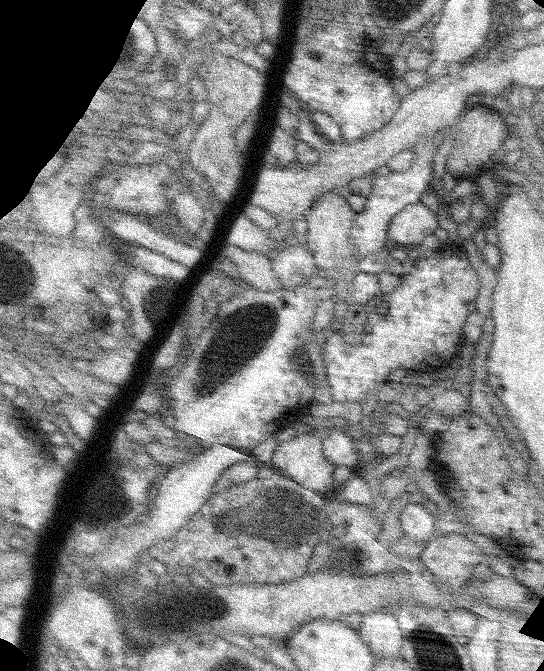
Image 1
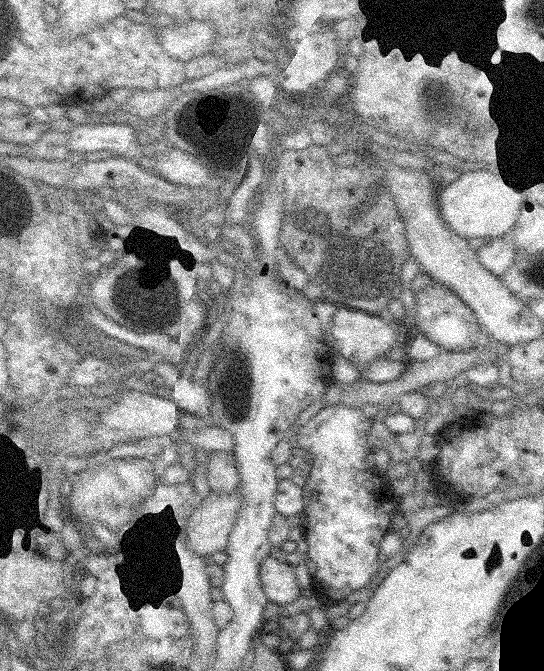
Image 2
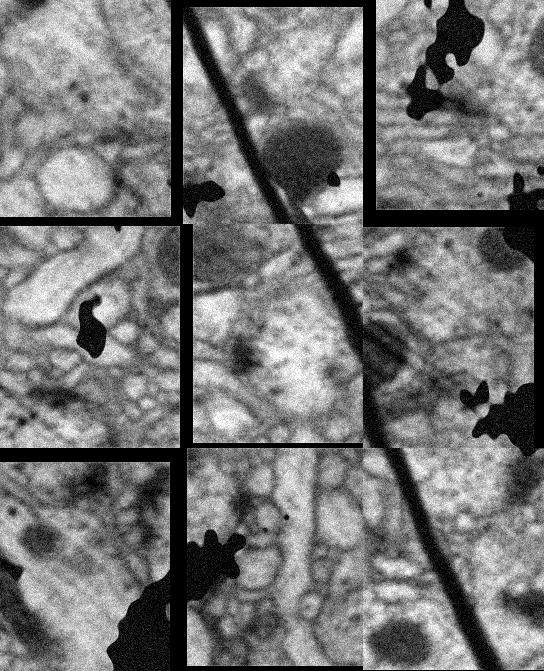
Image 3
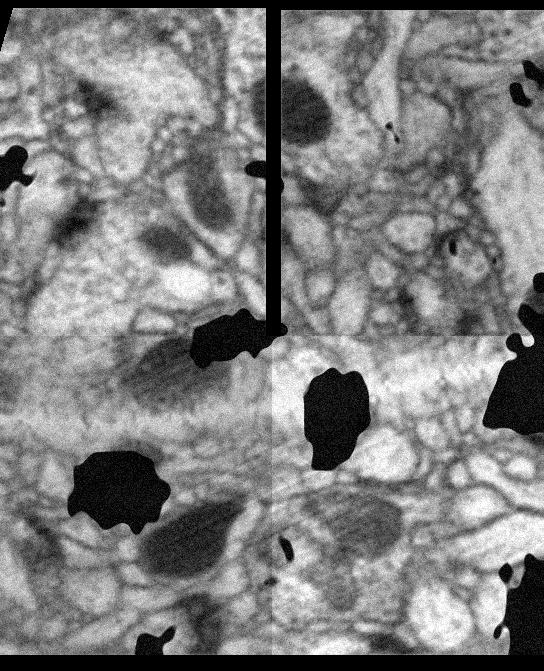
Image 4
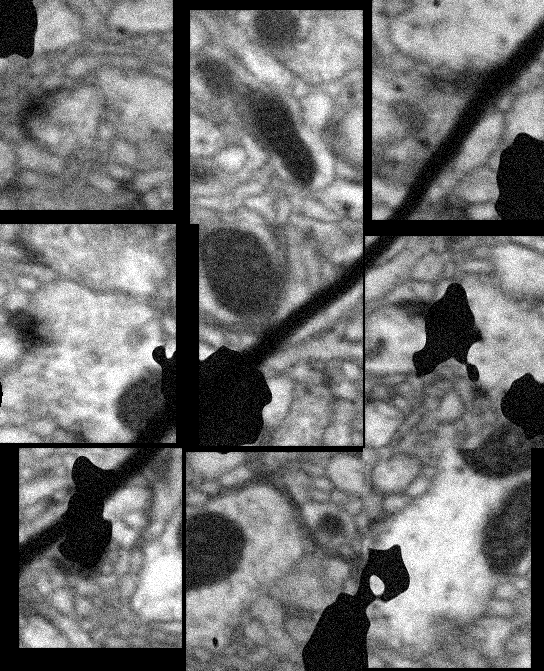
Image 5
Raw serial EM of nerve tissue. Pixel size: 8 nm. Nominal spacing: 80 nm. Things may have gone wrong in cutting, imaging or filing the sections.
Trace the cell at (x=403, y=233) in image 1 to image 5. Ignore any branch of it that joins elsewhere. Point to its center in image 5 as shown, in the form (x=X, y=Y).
(x=356, y=475)

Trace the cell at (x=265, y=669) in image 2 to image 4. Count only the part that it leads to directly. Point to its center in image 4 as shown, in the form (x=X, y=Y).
(x=426, y=119)

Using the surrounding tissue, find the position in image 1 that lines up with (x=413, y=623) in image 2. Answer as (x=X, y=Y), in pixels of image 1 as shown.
(x=541, y=287)

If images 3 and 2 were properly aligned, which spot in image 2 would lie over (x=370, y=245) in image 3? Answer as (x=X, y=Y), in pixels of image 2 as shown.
(x=130, y=216)

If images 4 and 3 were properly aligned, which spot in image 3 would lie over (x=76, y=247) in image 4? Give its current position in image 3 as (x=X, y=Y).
(x=519, y=459)

